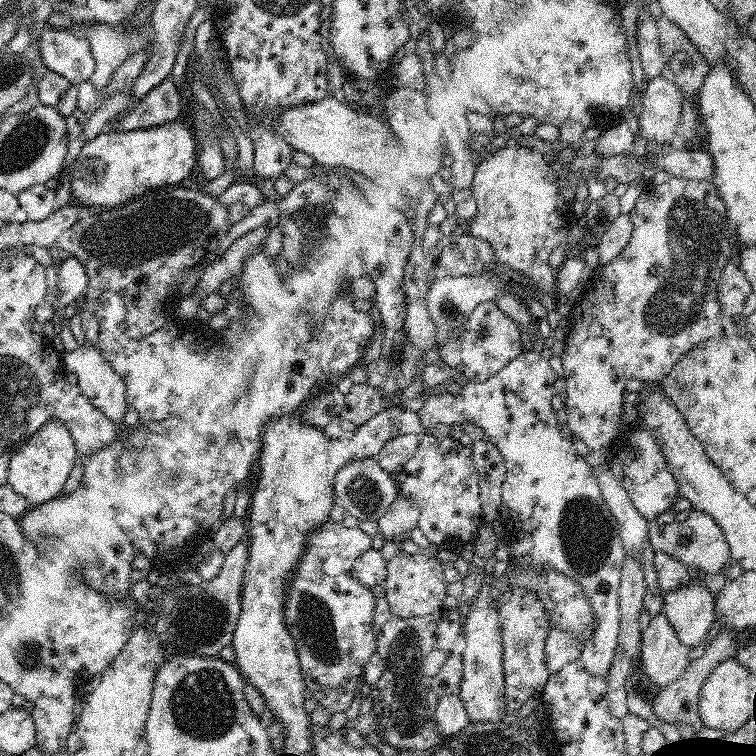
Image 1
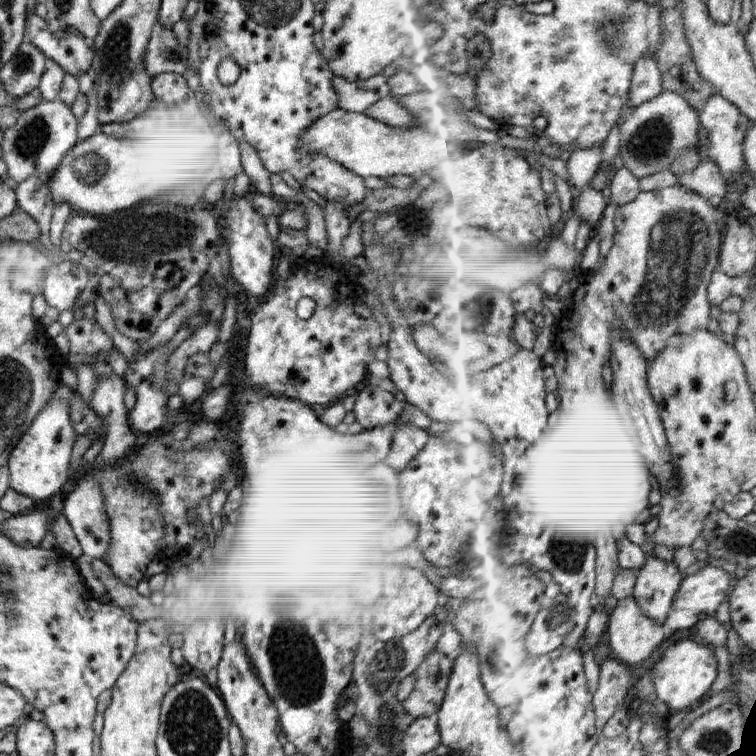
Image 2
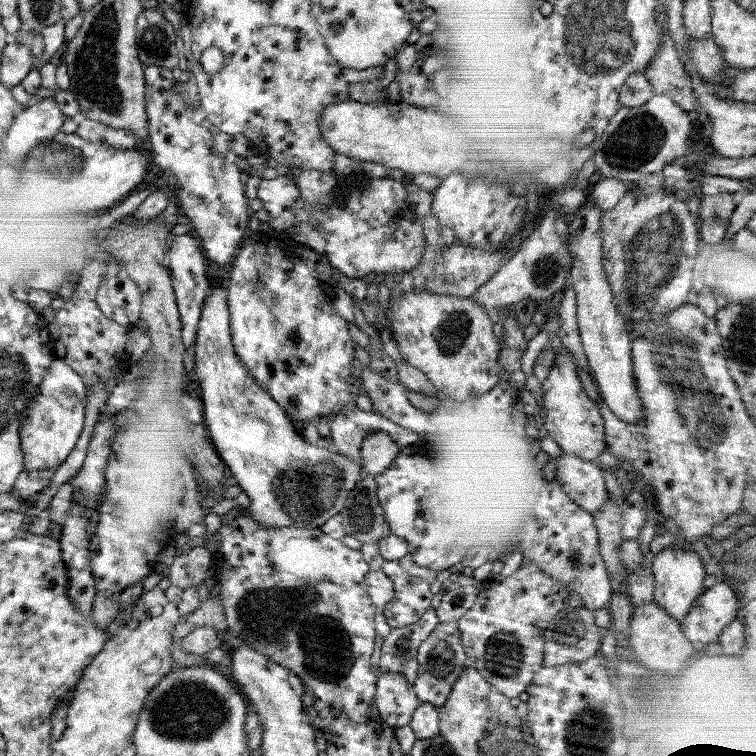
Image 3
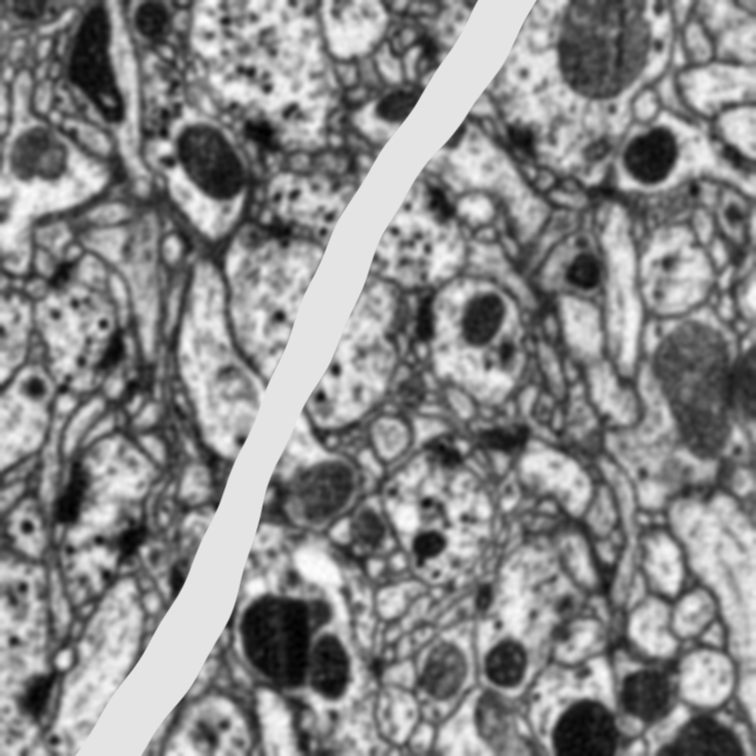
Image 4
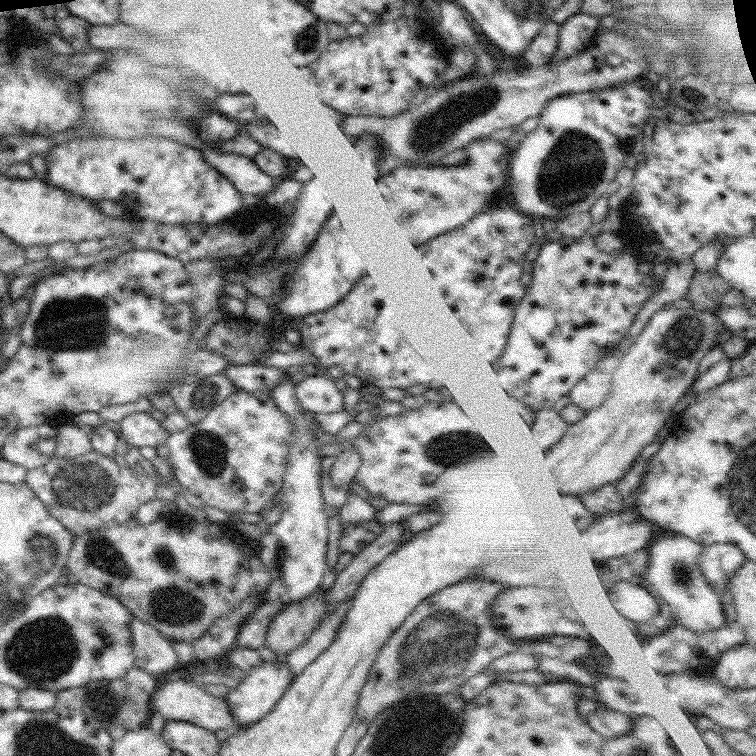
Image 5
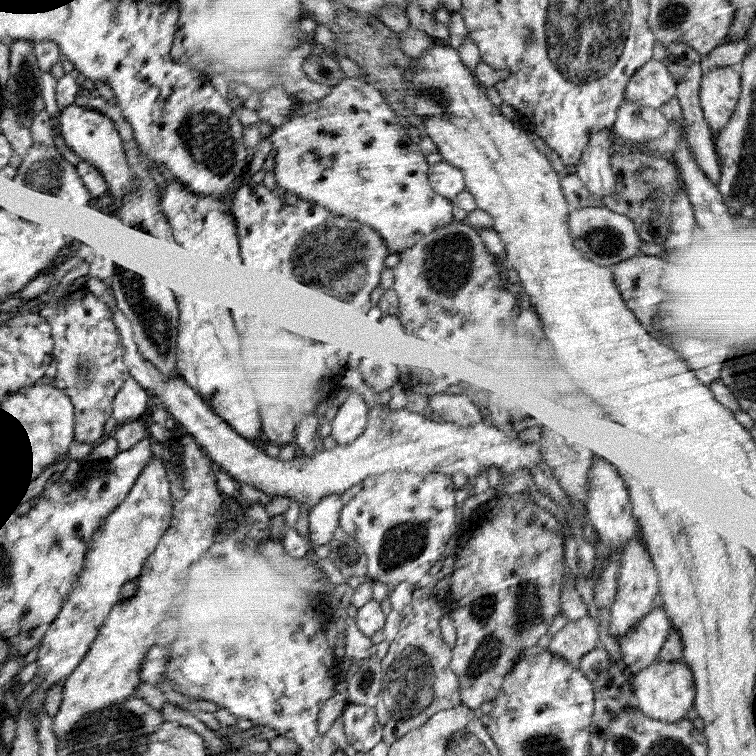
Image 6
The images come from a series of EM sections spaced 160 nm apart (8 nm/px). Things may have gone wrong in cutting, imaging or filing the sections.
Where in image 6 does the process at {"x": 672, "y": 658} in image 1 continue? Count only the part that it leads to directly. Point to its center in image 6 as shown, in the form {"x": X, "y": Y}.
{"x": 637, "y": 590}

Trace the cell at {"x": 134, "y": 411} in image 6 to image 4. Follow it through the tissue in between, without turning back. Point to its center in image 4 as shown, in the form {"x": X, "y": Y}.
{"x": 93, "y": 411}

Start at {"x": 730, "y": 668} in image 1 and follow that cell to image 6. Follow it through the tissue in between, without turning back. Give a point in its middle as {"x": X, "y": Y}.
{"x": 665, "y": 693}

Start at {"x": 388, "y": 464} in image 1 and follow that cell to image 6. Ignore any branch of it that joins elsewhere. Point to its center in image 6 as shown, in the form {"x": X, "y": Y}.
{"x": 350, "y": 422}

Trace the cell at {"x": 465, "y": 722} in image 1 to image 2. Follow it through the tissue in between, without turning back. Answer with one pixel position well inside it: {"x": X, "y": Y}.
{"x": 421, "y": 738}

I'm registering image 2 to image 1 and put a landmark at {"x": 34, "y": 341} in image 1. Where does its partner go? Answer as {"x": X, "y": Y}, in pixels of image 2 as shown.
{"x": 41, "y": 341}

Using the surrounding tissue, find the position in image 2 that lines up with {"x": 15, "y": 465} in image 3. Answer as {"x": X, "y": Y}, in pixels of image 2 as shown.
{"x": 2, "y": 485}

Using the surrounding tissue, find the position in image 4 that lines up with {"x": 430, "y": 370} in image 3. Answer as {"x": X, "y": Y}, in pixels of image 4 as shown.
{"x": 463, "y": 371}

